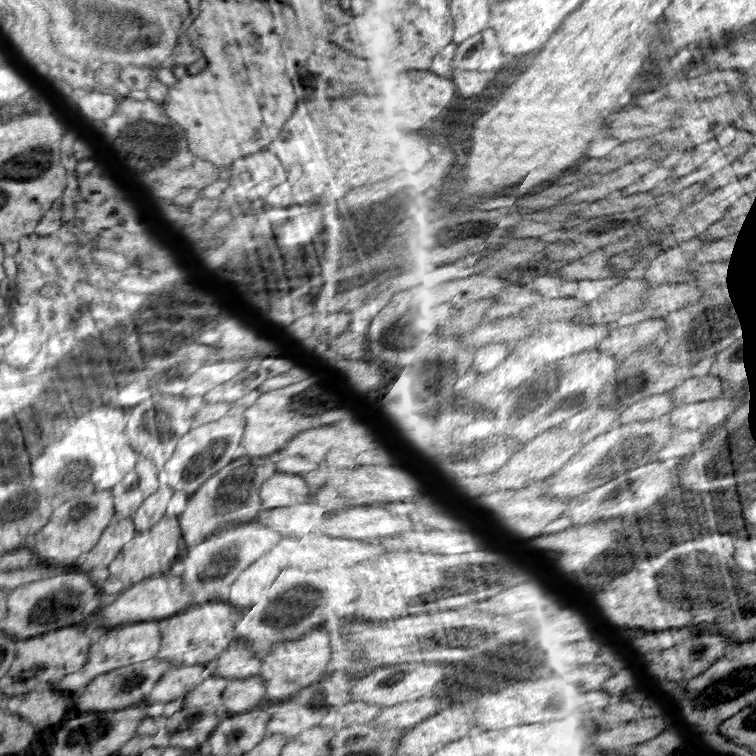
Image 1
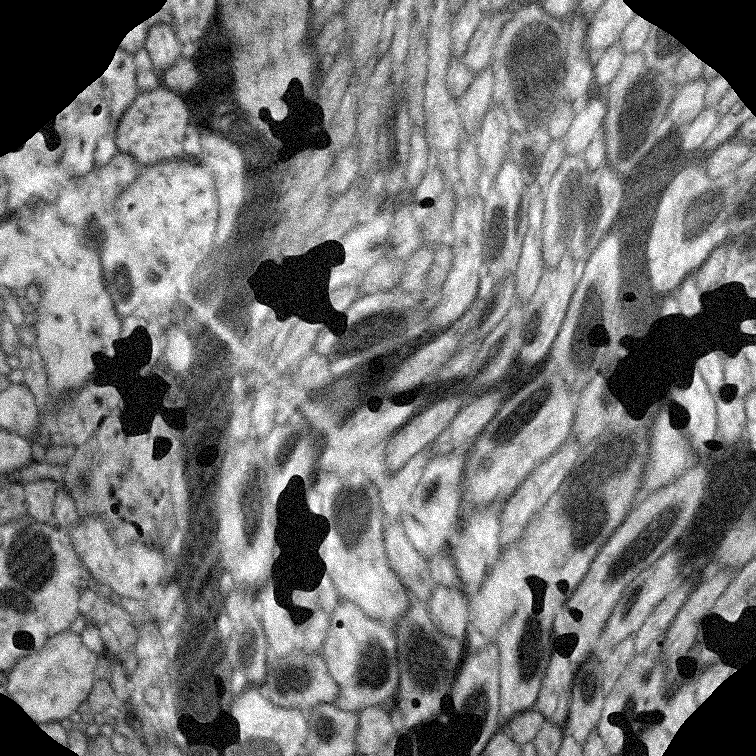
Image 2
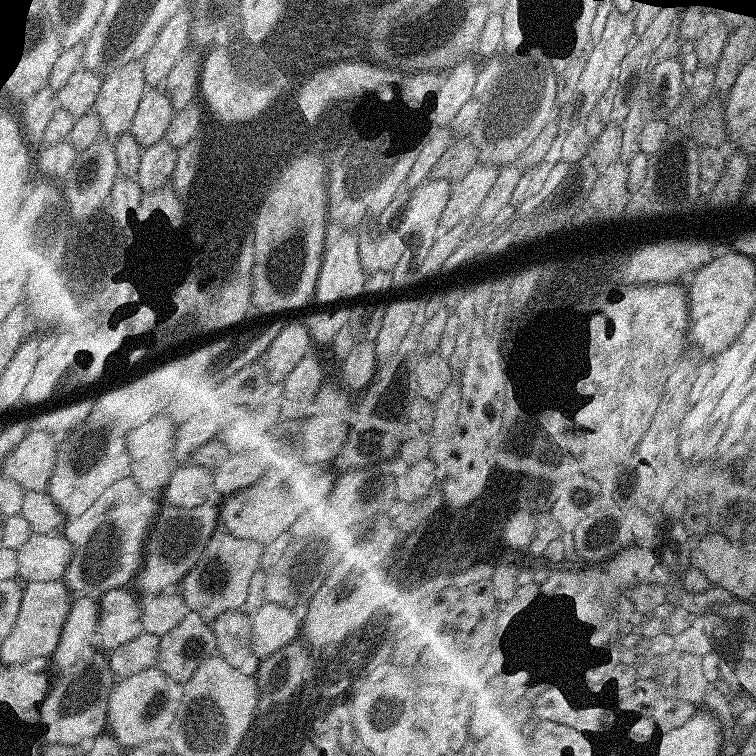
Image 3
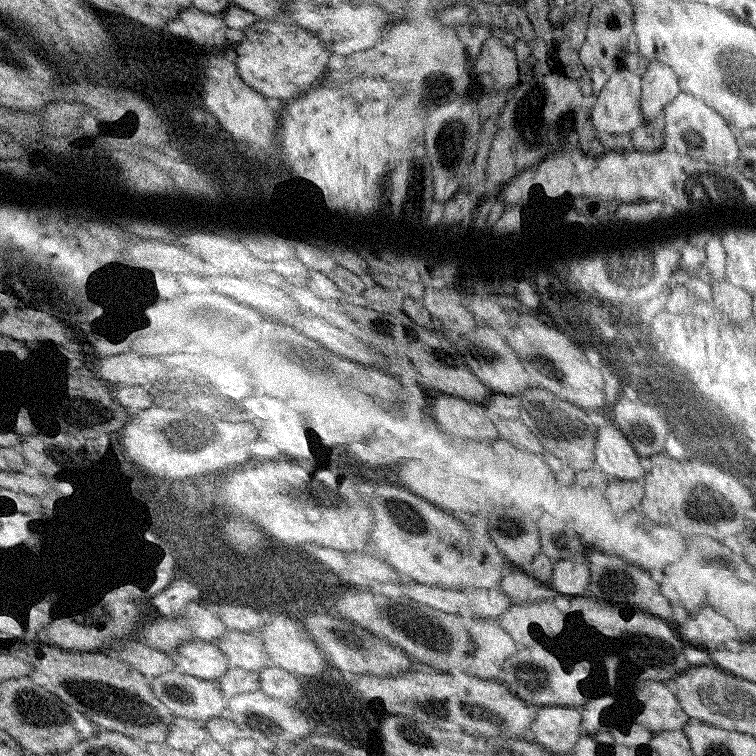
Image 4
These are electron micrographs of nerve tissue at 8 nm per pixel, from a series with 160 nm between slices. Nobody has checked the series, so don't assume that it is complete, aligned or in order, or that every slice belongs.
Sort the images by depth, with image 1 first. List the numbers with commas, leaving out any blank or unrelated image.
1, 2, 3, 4

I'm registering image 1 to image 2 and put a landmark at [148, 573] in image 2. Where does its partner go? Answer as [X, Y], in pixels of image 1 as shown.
[119, 266]

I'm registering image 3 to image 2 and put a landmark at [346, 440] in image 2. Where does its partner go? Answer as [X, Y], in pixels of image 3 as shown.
[342, 411]

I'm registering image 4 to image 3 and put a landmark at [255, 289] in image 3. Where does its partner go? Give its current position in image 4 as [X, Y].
[317, 531]

